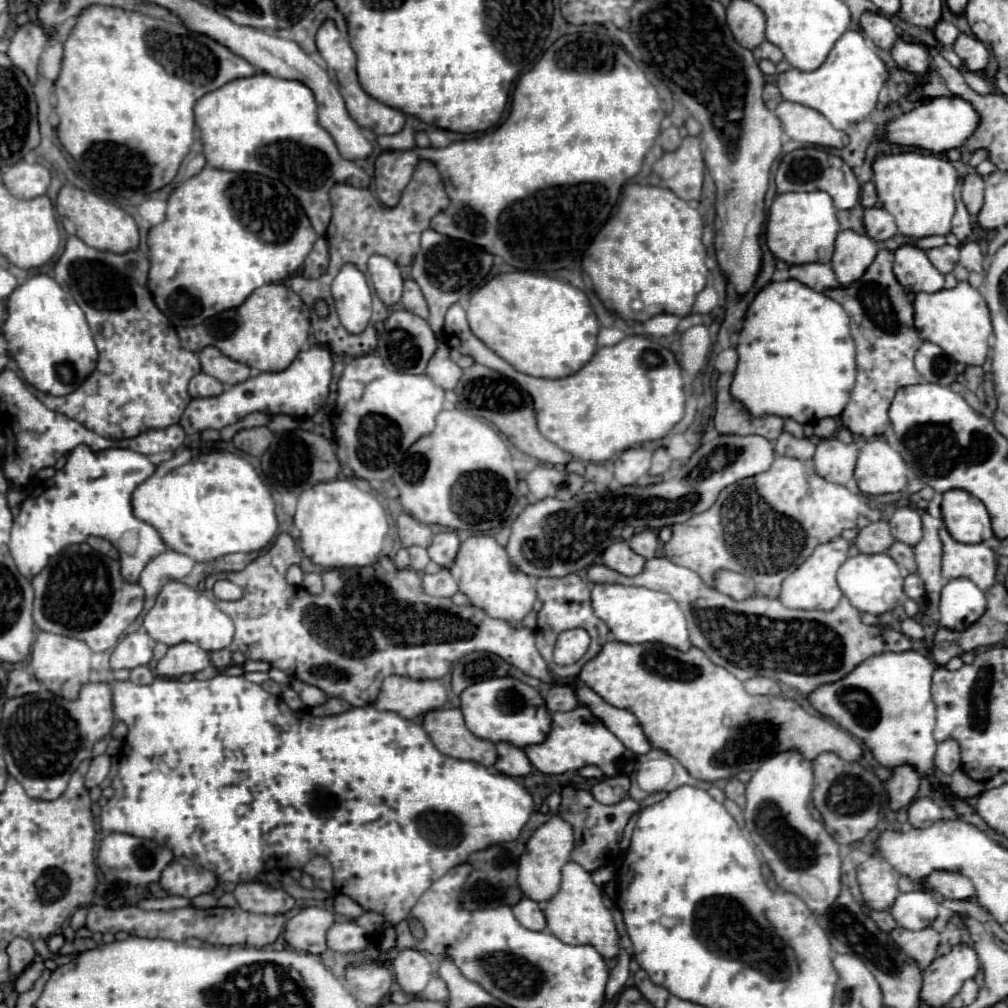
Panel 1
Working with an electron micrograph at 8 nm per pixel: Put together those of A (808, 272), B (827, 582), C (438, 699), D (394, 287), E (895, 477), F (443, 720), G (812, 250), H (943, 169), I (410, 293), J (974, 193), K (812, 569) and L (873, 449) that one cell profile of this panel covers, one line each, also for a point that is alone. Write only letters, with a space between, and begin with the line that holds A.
A
B K
C
D
E L
F
G
H
I
J

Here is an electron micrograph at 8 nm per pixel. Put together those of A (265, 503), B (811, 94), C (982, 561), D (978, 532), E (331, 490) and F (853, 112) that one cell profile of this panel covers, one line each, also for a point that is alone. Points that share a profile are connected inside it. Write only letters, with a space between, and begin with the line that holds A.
A
B F
C
D
E

